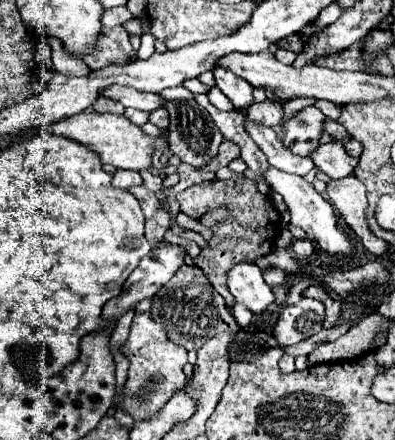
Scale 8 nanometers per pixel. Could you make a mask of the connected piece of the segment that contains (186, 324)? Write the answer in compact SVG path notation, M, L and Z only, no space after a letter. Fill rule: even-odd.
M184 264L178 268L178 274L174 274L162 292L154 296L150 314L156 322L162 322L170 340L178 346L184 346L186 350L198 350L198 346L202 346L210 334L218 334L218 330L230 330L230 334L238 332L238 324L224 308L222 296L210 286L202 270L198 270L194 264Z

